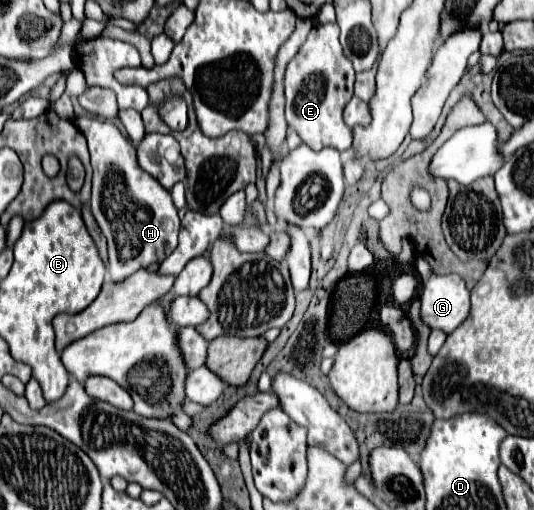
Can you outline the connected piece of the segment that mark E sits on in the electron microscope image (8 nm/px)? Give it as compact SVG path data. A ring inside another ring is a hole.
M337 23L313 27L285 71L285 119L313 151L321 151L321 147L335 147L339 151L351 149L353 135L341 115L345 103L353 97L353 83L355 71L351 61L343 55Z

